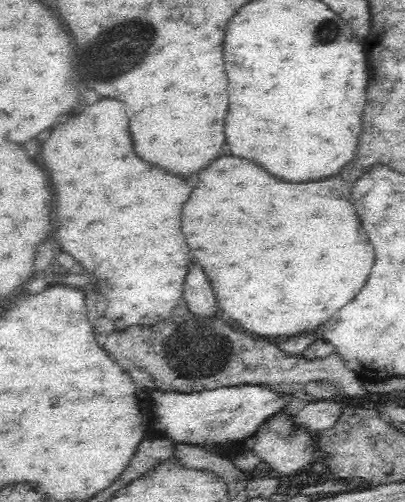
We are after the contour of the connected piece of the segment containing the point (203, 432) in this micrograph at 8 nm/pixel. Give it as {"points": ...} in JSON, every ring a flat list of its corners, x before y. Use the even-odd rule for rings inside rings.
{"points":[[259,384,220,387,195,393,156,390,150,394,152,426,162,430,164,437,175,444,196,445,216,454,220,445,244,442,254,435,264,422,280,412,284,413,292,399,289,391,270,390]]}

